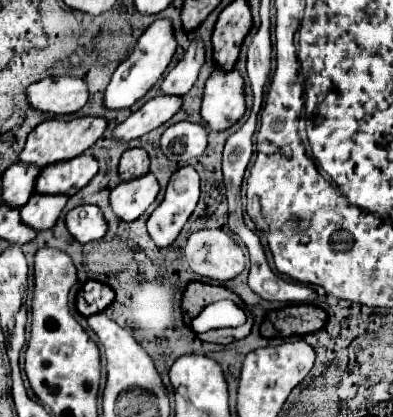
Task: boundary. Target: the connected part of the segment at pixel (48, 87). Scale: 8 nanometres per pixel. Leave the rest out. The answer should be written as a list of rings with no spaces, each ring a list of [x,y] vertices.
[[[46,77],[32,83],[26,93],[34,109],[52,115],[76,113],[88,101],[88,85],[82,77]]]

